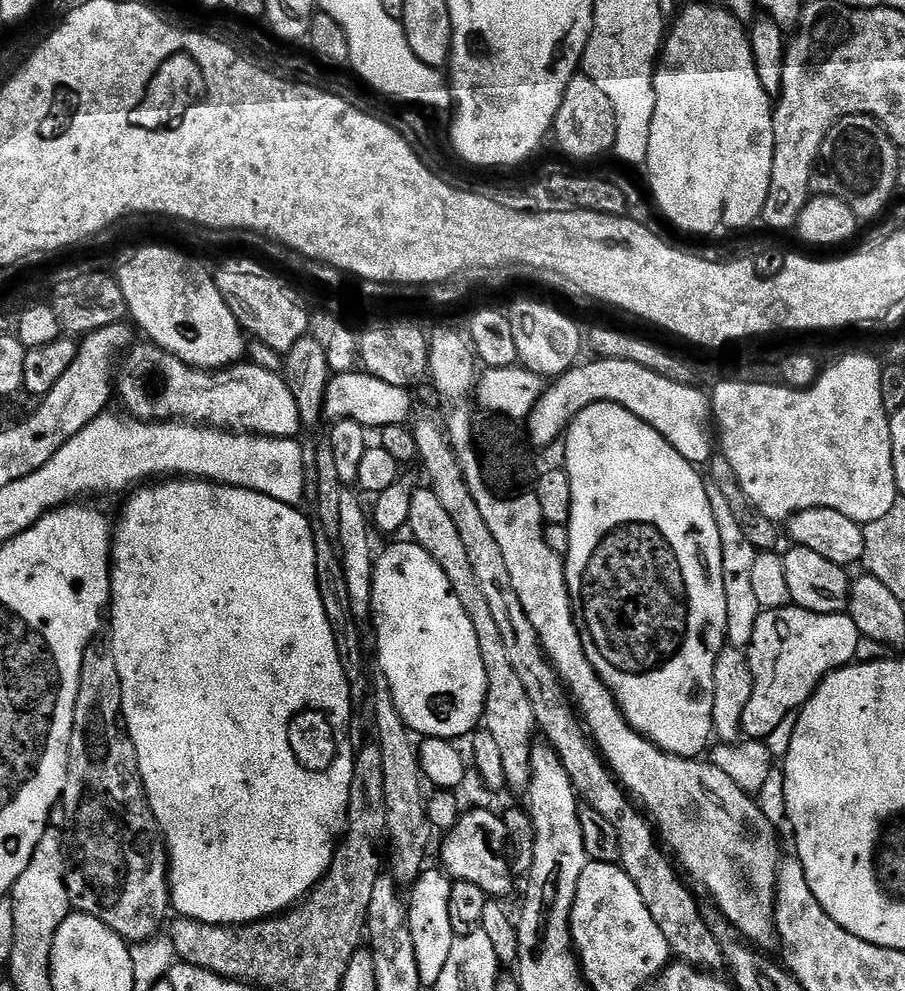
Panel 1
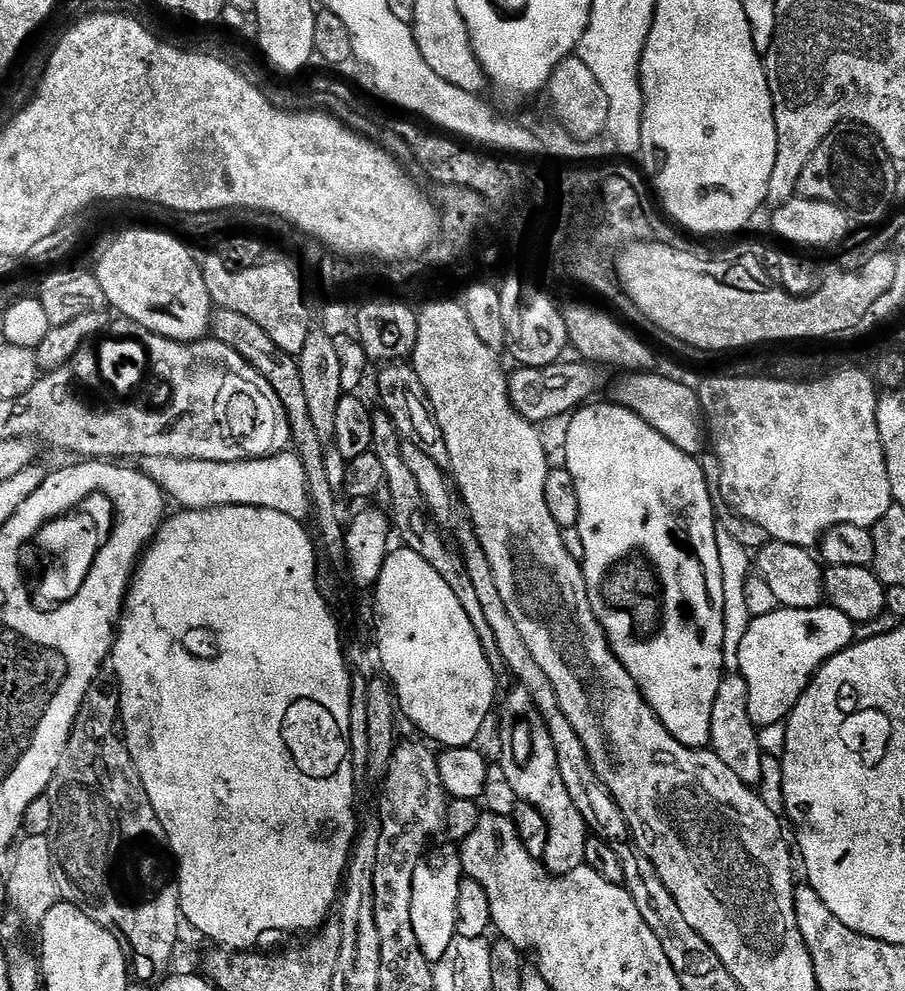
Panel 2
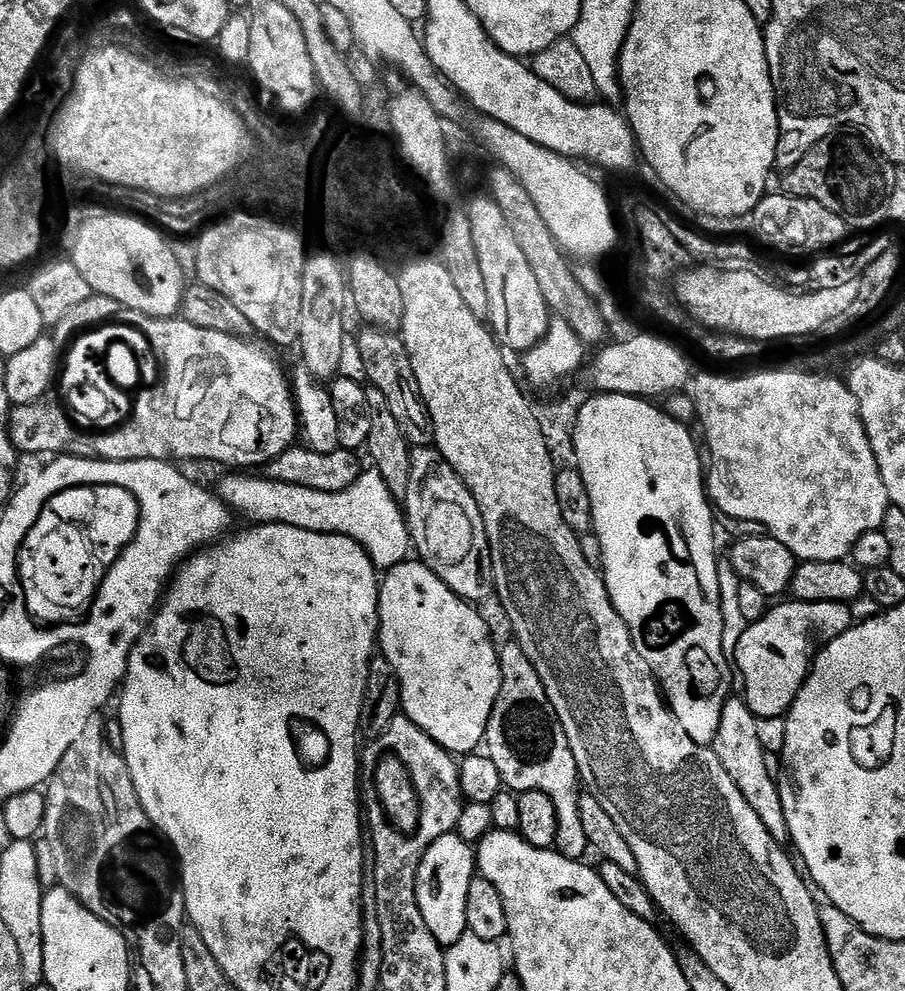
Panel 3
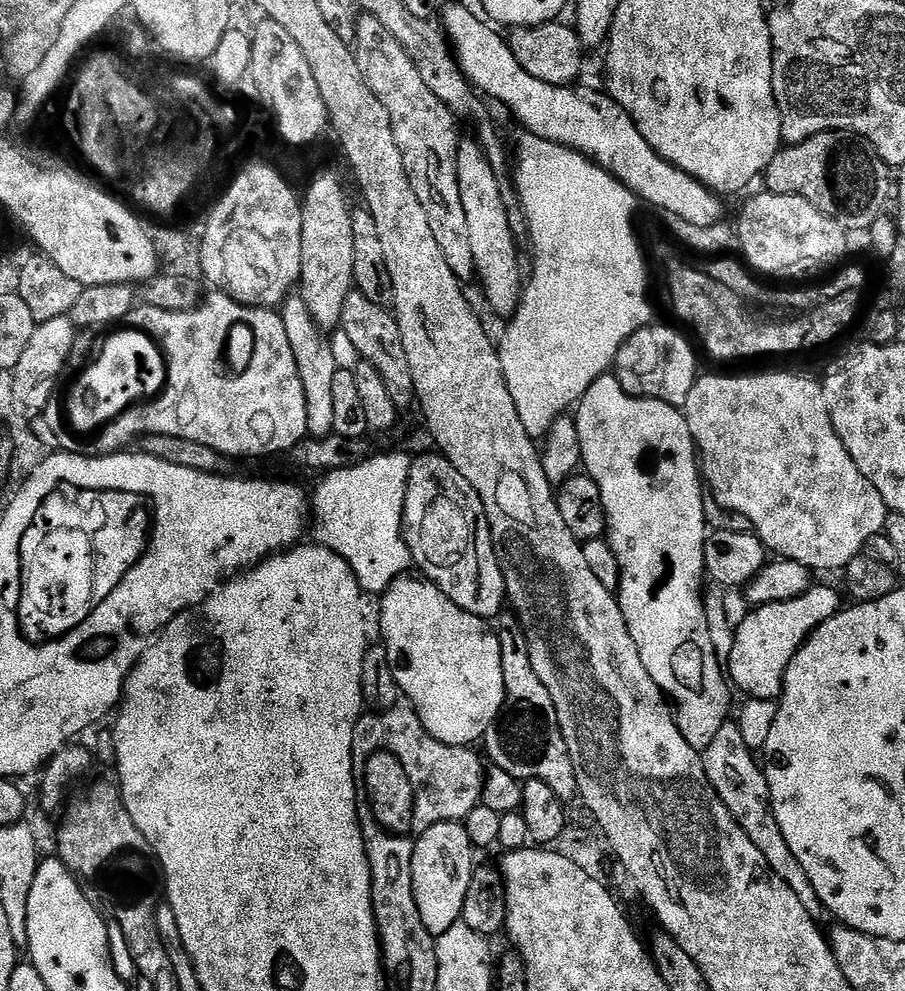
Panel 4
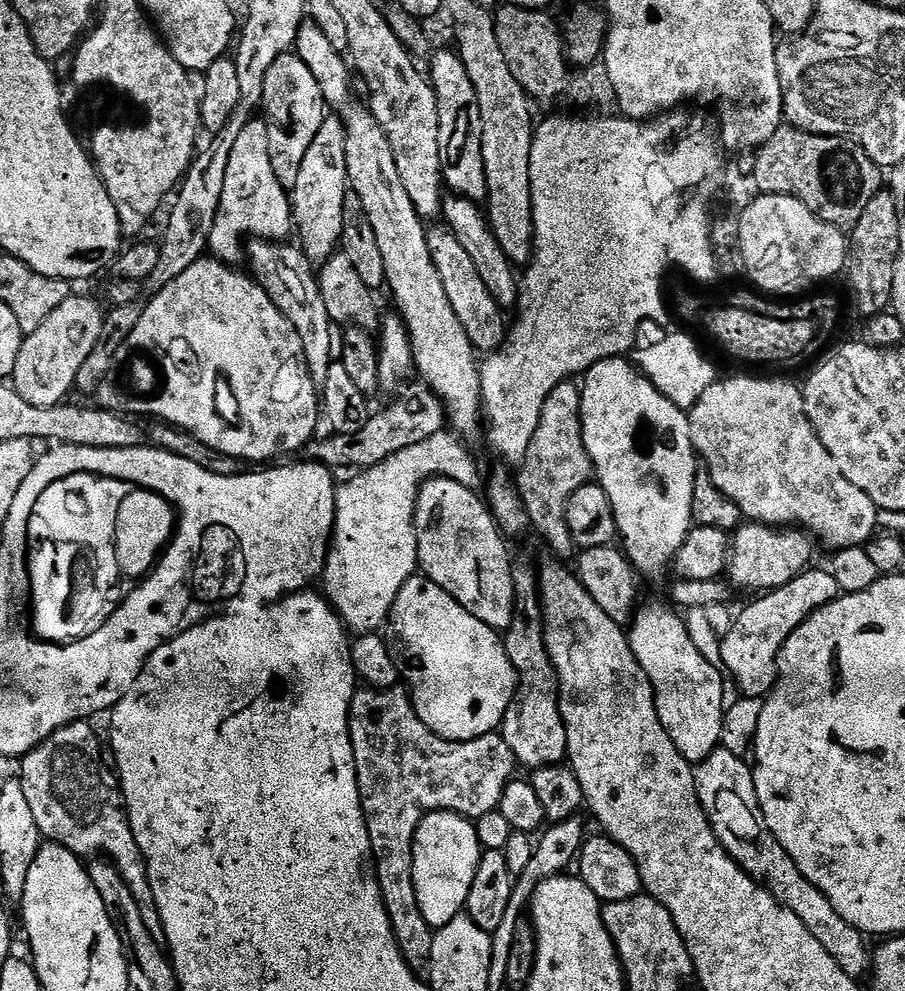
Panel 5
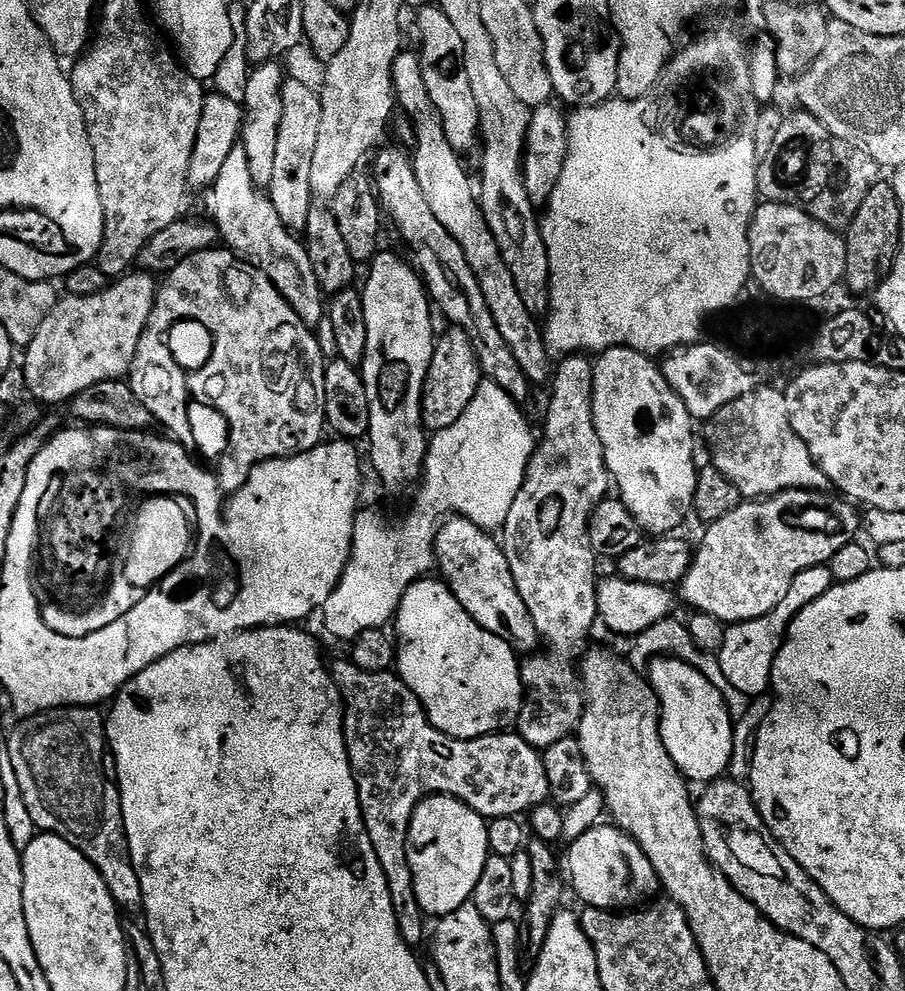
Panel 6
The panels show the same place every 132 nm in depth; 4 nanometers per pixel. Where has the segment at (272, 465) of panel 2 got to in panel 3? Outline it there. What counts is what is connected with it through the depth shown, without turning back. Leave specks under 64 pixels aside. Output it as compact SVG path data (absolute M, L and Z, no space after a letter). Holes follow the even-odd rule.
M364 470L356 484L349 489L337 493L312 490L309 487L291 485L288 482L268 480L263 474L240 474L244 476L228 476L218 487L218 495L233 513L245 516L248 522L256 524L285 524L298 526L311 532L336 532L339 536L349 536L361 544L372 559L372 564L378 570L387 570L405 563L409 559L412 539L408 536L408 521L404 515L401 501L390 494L390 486L382 480L382 474L375 470Z

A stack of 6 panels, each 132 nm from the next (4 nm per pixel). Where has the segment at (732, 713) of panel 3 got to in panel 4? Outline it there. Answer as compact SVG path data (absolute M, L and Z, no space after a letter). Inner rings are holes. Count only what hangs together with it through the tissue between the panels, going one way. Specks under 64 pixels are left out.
M725 722L722 730L718 730L717 736L714 737L714 742L710 742L710 746L703 749L702 755L708 783L714 786L724 805L740 823L742 830L746 830L746 834L758 846L758 850L762 850L772 873L782 878L782 882L786 882L786 886L790 886L794 894L798 894L798 902L806 906L806 914L810 914L817 922L823 921L823 916L826 916L824 904L818 898L814 886L810 886L810 878L806 878L802 862L798 862L798 858L790 854L790 846L786 846L786 838L782 838L782 830L774 818L768 780L764 777L761 761L755 760L757 757L742 738L742 730L738 724Z

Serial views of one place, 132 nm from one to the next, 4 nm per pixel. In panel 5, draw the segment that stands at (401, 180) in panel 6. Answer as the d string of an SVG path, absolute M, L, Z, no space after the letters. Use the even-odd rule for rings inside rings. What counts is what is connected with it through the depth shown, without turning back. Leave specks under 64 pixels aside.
M446 226L439 227L427 229L428 245L430 254L434 258L434 266L438 269L439 276L442 277L446 298L450 298L450 306L454 306L454 314L458 314L458 318L462 322L462 330L466 330L477 353L498 352L504 347L506 339L505 313L494 298L494 294L490 294L490 290L486 290L486 282L482 282L482 278L474 266L474 261L466 255L466 250L458 242L458 238L454 238L454 234Z

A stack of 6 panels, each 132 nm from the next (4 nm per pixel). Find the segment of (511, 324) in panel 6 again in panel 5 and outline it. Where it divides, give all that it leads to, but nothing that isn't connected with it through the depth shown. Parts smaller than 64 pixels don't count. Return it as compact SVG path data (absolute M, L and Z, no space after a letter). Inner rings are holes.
M452 194L444 201L442 220L452 231L454 238L458 238L458 242L465 248L466 255L474 261L482 282L486 282L486 290L490 290L490 294L494 294L501 309L515 309L520 298L518 272L506 258L502 246L498 246L498 238L494 238L492 227L488 225L485 209L477 201Z

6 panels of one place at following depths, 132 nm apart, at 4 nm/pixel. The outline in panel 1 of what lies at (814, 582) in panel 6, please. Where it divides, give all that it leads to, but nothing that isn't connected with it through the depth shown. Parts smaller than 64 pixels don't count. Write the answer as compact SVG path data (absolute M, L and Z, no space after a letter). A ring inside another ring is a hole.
M795 606L761 611L754 626L754 638L746 649L750 670L754 674L754 690L750 694L750 703L746 705L746 714L743 715L743 735L749 741L764 742L787 715L804 707L830 672L847 668L857 659L856 651L860 644L862 645L862 637L858 626L854 626L854 622L843 612L818 614Z

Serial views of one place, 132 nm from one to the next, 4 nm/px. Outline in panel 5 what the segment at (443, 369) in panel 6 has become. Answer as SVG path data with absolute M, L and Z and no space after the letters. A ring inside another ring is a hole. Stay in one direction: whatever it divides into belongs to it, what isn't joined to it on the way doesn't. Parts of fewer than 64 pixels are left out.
M409 383L399 393L396 399L400 400L394 401L389 408L373 414L370 422L366 422L366 426L362 426L358 434L327 434L328 436L321 435L313 439L306 448L307 459L317 464L324 464L333 470L373 468L386 462L386 458L398 454L398 450L418 446L418 442L426 442L426 438L434 438L434 434L445 431L446 409L443 402L436 397L427 384L415 383Z

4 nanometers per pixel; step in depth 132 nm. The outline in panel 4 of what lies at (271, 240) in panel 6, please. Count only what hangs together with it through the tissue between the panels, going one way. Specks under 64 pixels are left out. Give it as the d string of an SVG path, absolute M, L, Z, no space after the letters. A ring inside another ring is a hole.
M299 294L289 295L280 305L282 326L286 326L286 338L290 338L290 350L294 350L294 362L298 362L298 378L302 378L302 394L306 394L306 422L308 436L331 436L334 433L334 374L338 367L336 352L327 340L325 329L310 318L310 309Z

